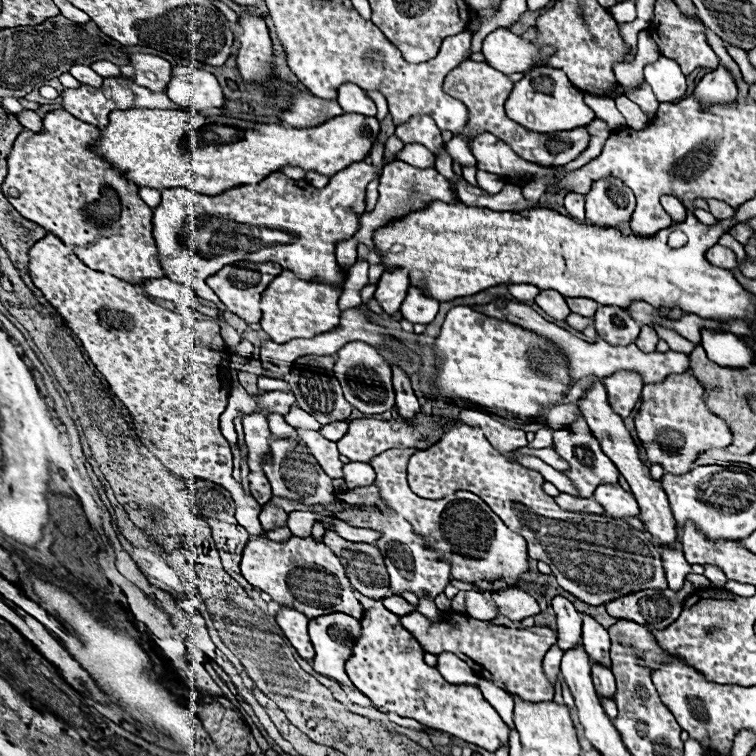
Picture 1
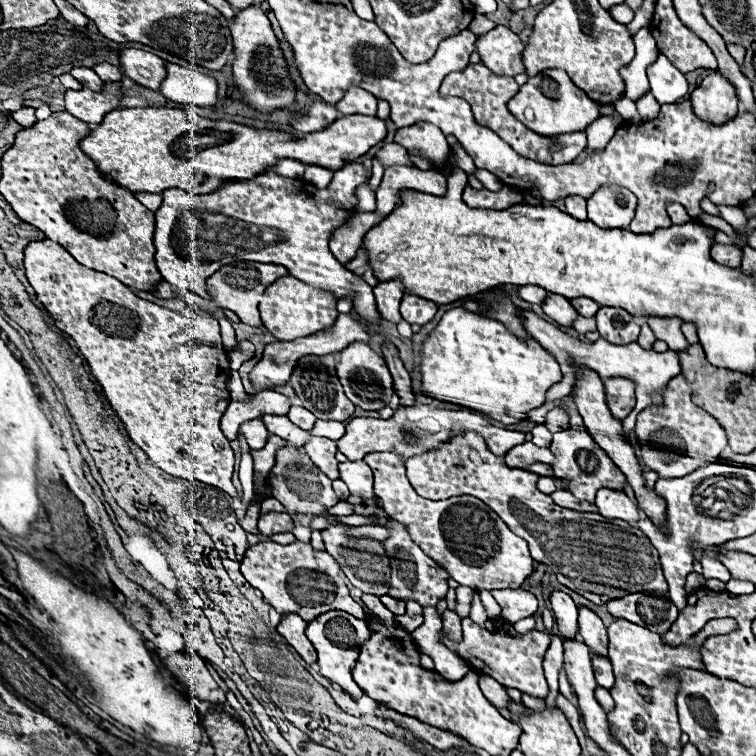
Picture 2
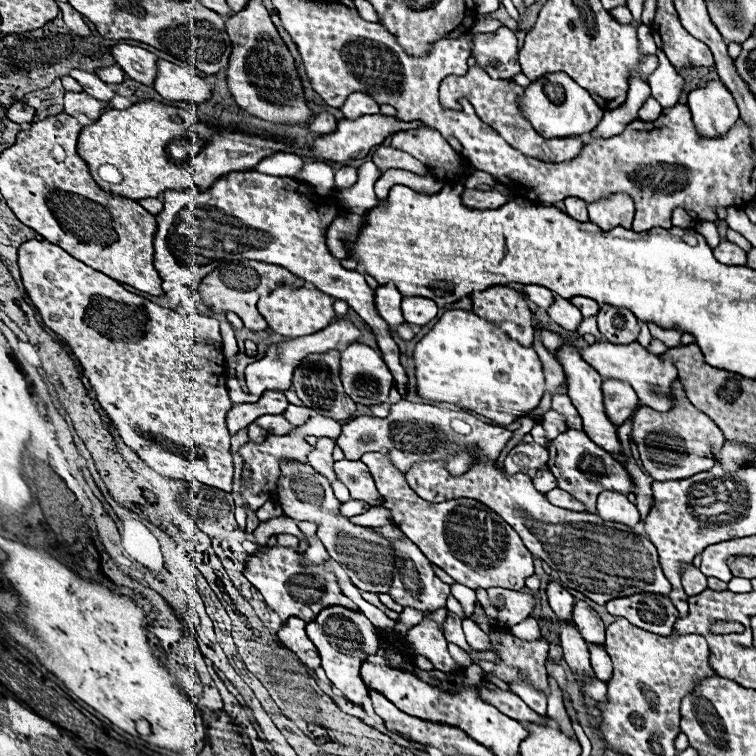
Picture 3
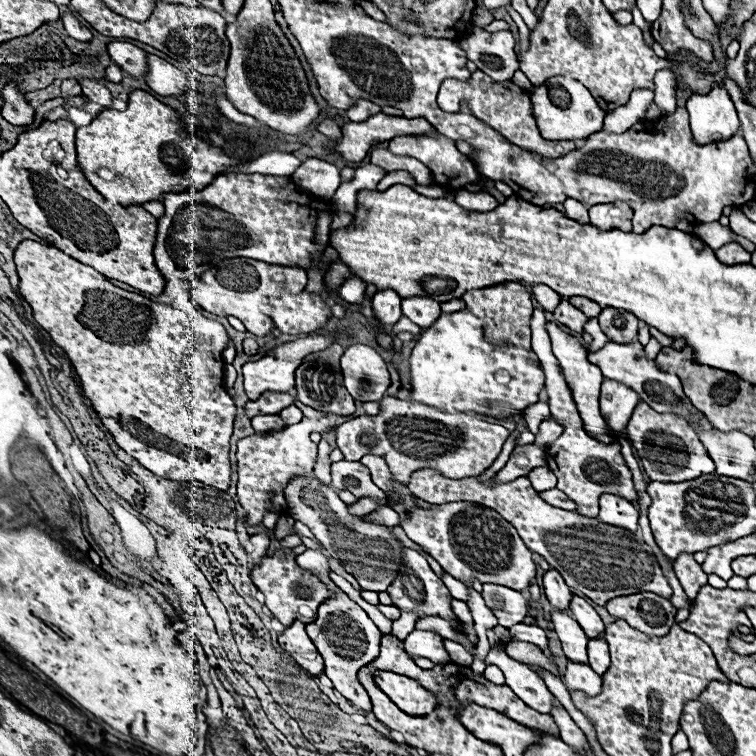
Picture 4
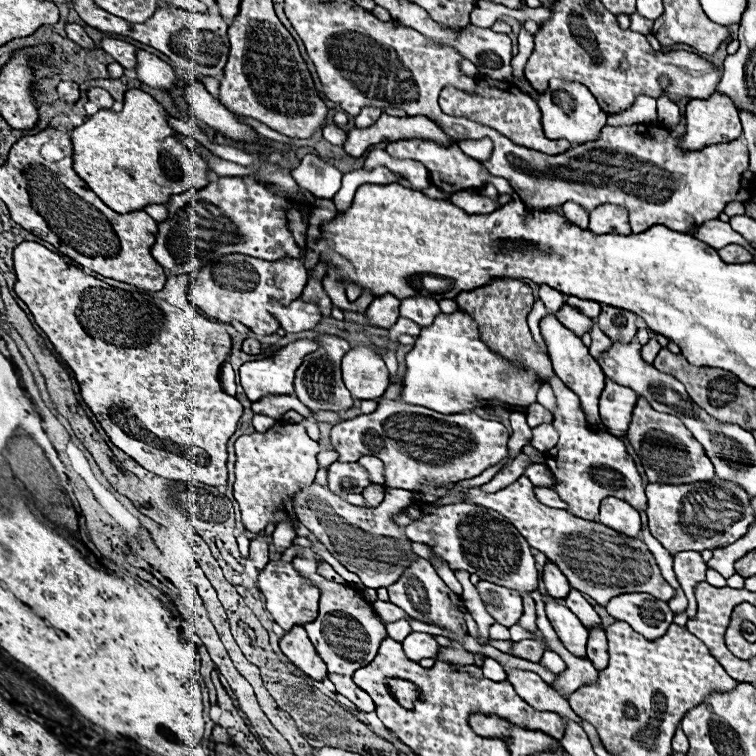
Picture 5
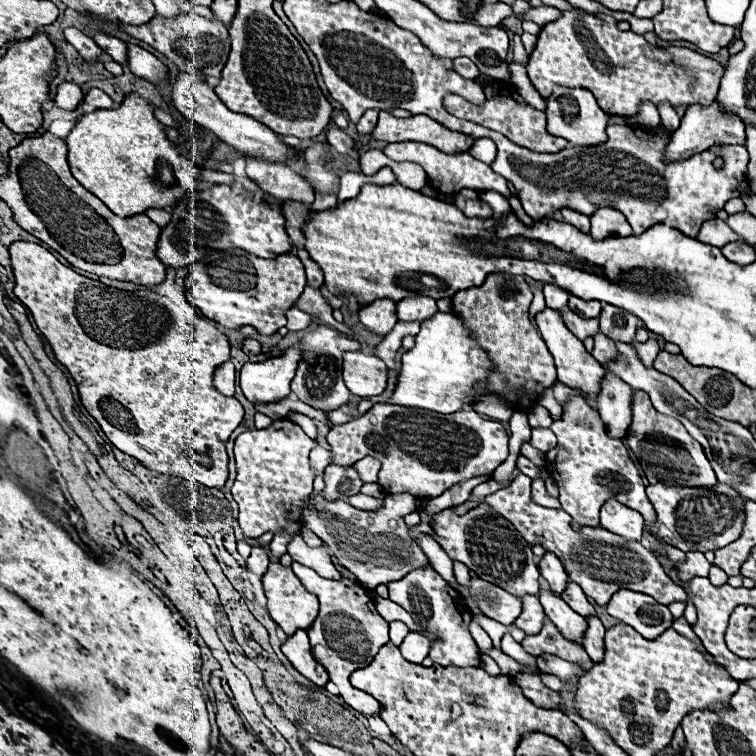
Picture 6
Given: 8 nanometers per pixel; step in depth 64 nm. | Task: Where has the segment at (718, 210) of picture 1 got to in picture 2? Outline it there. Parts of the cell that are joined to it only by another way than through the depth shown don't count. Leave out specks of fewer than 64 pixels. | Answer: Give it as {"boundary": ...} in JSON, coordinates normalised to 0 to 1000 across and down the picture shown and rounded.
{"boundary":[[[950,272],[950,275],[952,275],[952,286],[955,286],[971,304],[987,304],[989,288],[984,286],[981,275],[968,275],[968,272]]]}

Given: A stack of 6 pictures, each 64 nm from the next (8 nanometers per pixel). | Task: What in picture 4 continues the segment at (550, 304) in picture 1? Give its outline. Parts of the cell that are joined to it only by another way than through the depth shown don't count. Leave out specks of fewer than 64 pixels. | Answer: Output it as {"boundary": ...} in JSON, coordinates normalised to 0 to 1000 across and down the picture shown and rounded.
{"boundary":[[[743,397],[738,402],[738,407],[733,410],[733,423],[738,429],[746,429],[749,434],[754,434],[757,439],[770,442],[772,439],[772,431],[778,426],[778,418],[772,418],[765,407],[759,407],[757,402],[751,402],[751,397]]]}

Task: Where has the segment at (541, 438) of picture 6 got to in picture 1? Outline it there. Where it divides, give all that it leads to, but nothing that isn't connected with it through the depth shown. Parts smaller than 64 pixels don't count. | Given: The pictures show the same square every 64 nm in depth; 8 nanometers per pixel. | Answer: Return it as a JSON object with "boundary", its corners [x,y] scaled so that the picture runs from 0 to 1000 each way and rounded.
{"boundary":[[[757,532],[757,534],[741,534],[741,537],[733,537],[722,545],[720,550],[720,558],[725,566],[730,569],[741,569],[751,561],[757,561],[757,556],[767,548],[765,542],[765,532]]]}

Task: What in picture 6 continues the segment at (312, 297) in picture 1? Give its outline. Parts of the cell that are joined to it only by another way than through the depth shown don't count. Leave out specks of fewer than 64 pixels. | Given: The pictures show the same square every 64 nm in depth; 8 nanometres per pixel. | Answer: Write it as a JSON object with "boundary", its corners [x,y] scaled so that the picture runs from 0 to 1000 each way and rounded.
{"boundary":[[[386,405],[376,418],[378,418],[378,434],[381,437],[402,437],[405,431],[413,429],[413,418],[394,410],[392,405]]]}

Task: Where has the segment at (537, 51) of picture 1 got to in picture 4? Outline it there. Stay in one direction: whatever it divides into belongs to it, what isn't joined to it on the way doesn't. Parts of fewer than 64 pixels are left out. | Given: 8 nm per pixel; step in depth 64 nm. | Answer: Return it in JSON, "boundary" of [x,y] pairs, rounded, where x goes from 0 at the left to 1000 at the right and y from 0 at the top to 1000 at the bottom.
{"boundary":[[[624,37],[624,42],[606,53],[606,58],[616,69],[616,77],[656,108],[675,106],[685,93],[680,69],[683,56],[669,40],[643,42],[638,37]]]}

